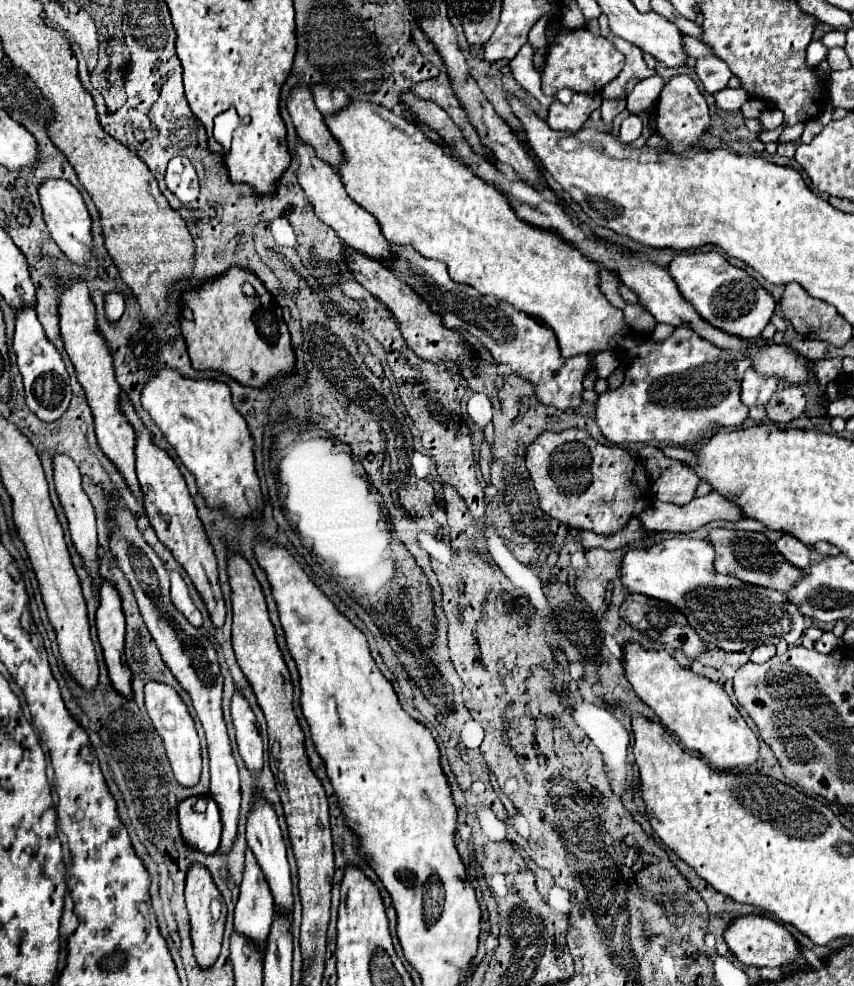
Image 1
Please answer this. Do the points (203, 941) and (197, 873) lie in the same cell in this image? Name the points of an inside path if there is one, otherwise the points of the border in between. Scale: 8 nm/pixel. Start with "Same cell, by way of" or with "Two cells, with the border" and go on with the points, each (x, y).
Same cell, by way of (207, 884)

